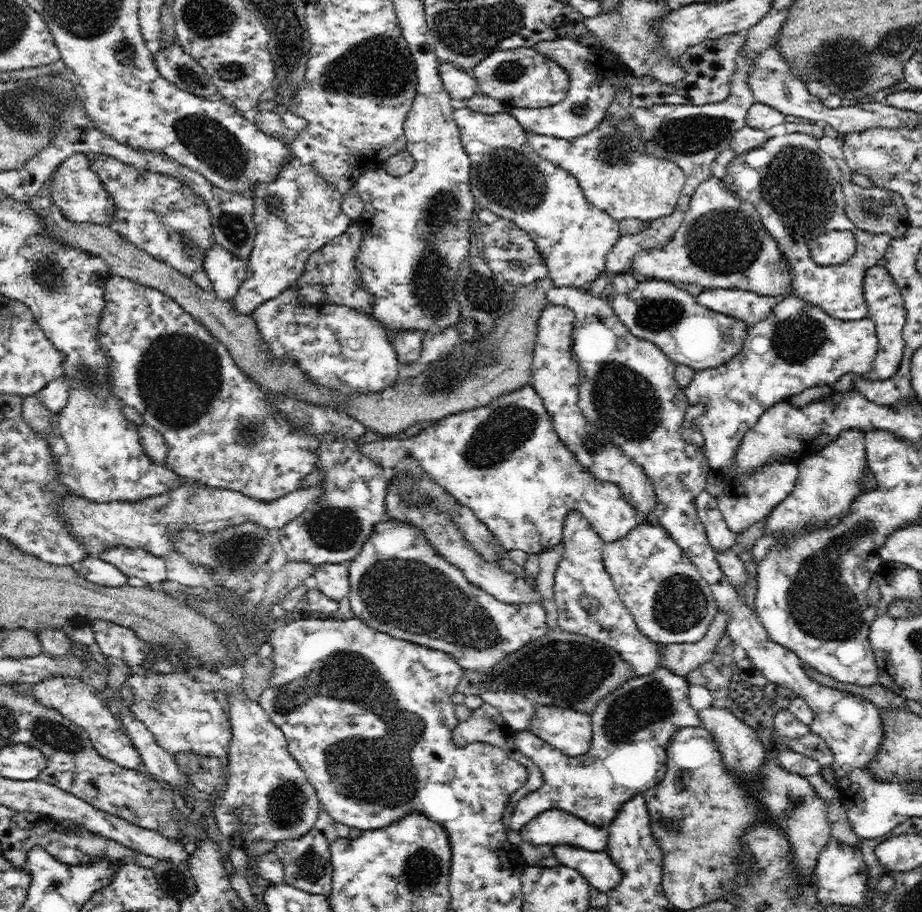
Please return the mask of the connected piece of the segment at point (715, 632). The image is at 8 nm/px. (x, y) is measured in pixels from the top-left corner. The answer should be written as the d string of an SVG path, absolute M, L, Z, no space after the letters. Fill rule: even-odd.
M719 610L715 614L706 636L698 642L671 645L659 644L659 656L661 656L659 664L674 674L686 677L689 672L710 659L710 656L716 650L716 644L722 638L722 632L724 632L728 622L730 622L730 613Z

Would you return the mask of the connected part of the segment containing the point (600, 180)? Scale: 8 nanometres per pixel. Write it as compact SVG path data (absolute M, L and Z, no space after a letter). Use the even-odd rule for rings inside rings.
M606 114L590 134L568 140L524 131L528 142L542 158L566 169L578 179L586 201L606 211L618 222L622 219L649 222L673 213L678 206L686 175L677 164L647 154L631 115L622 120L611 120Z

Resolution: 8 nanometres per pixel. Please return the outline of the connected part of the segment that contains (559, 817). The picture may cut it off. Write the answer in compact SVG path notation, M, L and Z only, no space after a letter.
M553 809L530 820L520 834L524 842L535 846L568 844L590 852L603 852L607 851L609 842L608 828L609 825L594 826L578 816Z

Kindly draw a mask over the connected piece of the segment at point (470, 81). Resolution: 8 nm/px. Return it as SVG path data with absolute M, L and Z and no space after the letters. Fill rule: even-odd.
M439 61L438 72L443 87L455 104L466 101L478 91L476 79L450 61Z

